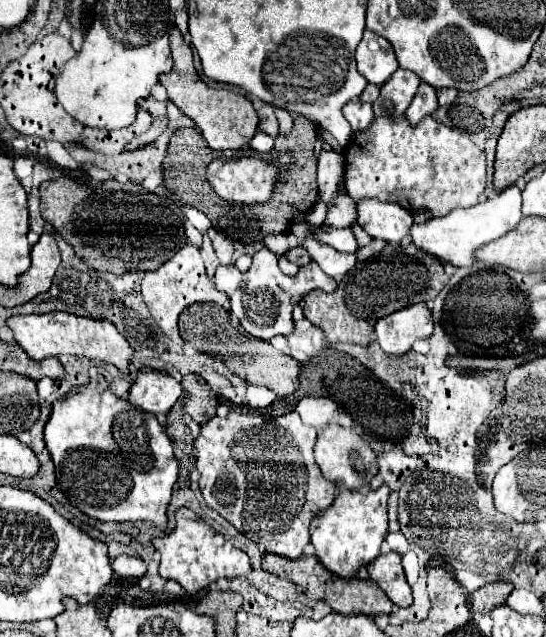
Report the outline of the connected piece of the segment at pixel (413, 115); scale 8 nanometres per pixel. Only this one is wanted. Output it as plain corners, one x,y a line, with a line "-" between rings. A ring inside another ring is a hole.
422,82
420,88
418,88
418,92
416,92
416,96
414,96
414,100
412,100
412,104
406,110
406,120
412,126
416,126
424,116
432,116
436,108
438,108
436,90
432,86
428,86
428,84

